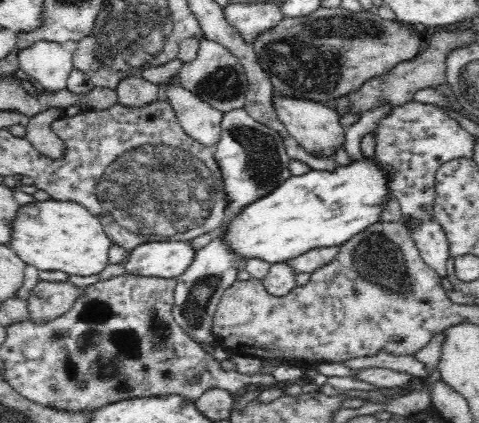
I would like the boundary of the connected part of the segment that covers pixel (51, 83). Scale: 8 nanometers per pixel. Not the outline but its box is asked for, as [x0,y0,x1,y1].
[17,40,74,94]

